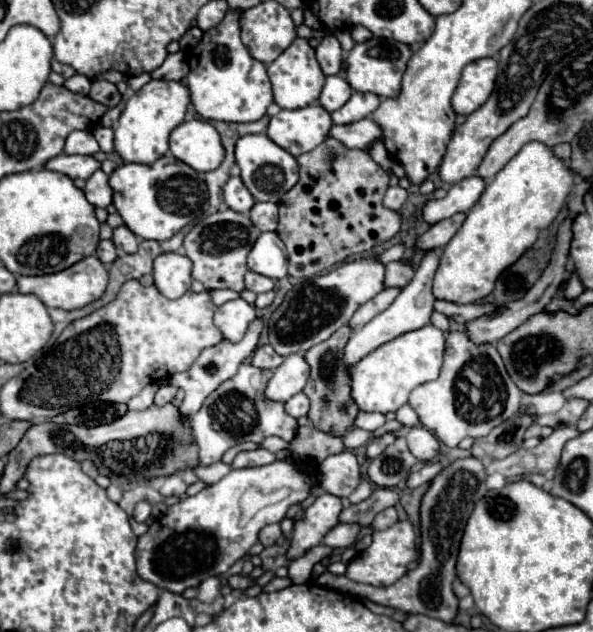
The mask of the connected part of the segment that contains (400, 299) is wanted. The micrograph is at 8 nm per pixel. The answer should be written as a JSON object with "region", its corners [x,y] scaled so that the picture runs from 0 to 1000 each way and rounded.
{"region":[[[735,397],[715,400],[712,416],[708,416],[705,429],[698,432],[698,441],[678,457],[678,464],[668,470],[668,476],[654,489],[648,489],[641,498],[634,498],[624,511],[617,511],[614,517],[597,524],[597,530],[590,533],[590,540],[580,552],[580,571],[583,571],[587,584],[594,584],[610,565],[627,559],[634,549],[675,533],[678,527],[688,527],[688,524],[708,521],[715,514],[725,514],[725,502],[728,502],[728,492],[732,492],[732,476],[735,476],[732,467],[728,467],[728,441],[732,441],[735,426],[739,426]]]}

